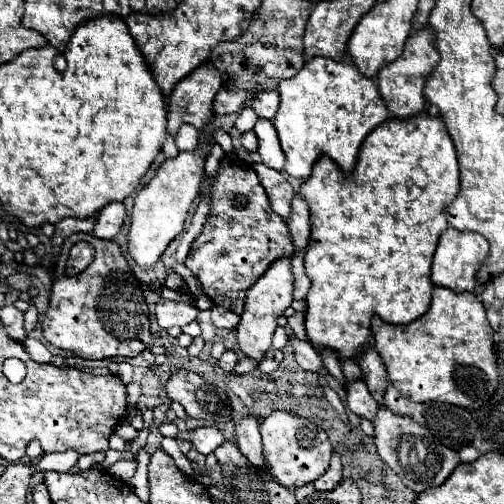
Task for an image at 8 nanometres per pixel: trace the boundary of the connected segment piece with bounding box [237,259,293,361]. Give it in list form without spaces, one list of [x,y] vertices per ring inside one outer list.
[[[277,259],[265,275],[247,291],[245,299],[245,311],[241,315],[241,321],[237,325],[237,341],[239,349],[243,351],[245,357],[251,357],[255,361],[261,361],[271,347],[273,331],[277,327],[277,319],[283,315],[283,311],[291,305],[293,301],[293,273],[291,273],[291,263],[289,259]]]

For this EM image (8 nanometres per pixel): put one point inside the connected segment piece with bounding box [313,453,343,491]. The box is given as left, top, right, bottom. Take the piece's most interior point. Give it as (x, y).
(330, 479)

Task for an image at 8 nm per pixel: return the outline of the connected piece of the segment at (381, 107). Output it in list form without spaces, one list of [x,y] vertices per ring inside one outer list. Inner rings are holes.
[[[313,57],[295,77],[279,83],[279,93],[281,103],[273,117],[273,127],[285,153],[283,171],[301,181],[311,175],[315,161],[323,155],[329,155],[329,159],[333,159],[341,171],[349,175],[365,137],[389,119],[377,81],[361,75],[353,63]]]

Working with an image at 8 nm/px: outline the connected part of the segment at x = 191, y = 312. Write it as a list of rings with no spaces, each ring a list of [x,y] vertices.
[[[157,301],[155,307],[155,319],[157,325],[161,329],[169,329],[169,327],[183,327],[191,321],[195,321],[195,305],[191,303],[177,303],[177,301]]]

